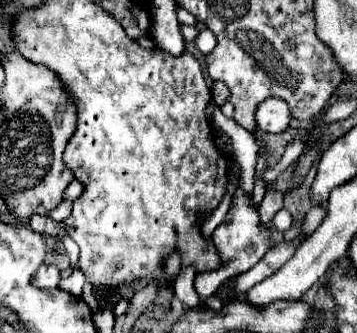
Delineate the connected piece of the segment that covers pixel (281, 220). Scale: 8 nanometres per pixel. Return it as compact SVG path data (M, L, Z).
M285 208L281 209L273 219L270 221L270 226L275 227L277 230L281 232L285 232L288 230L293 223L293 218L288 210Z

